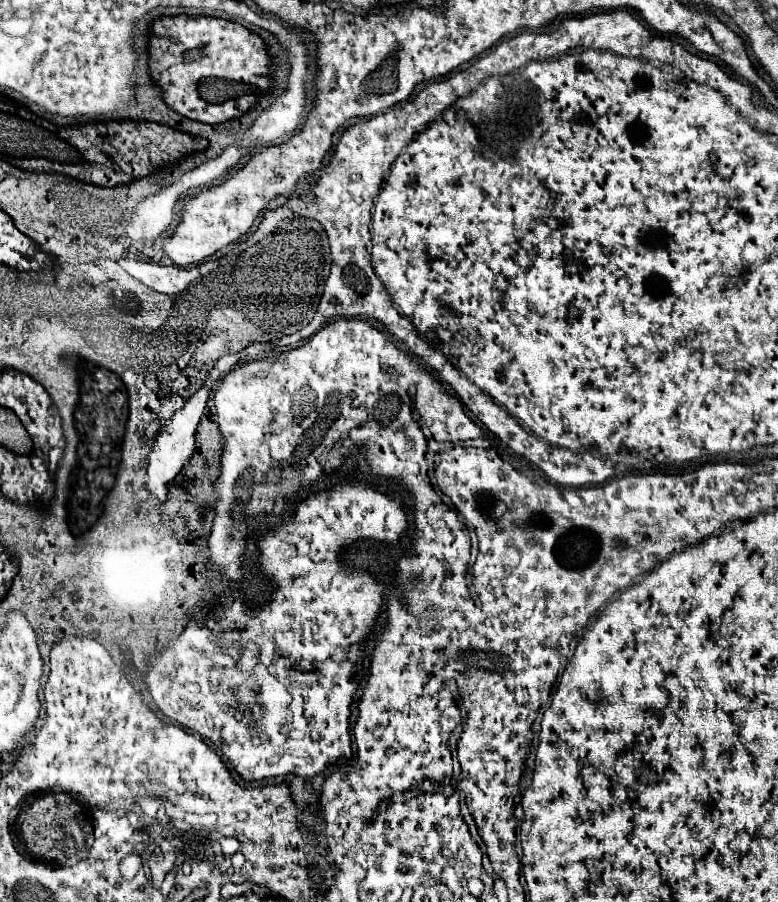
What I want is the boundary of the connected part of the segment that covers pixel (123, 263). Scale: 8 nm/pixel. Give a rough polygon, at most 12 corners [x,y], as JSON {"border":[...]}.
{"border":[[118,259],[146,287],[174,295],[202,275],[198,267],[164,267]]}

